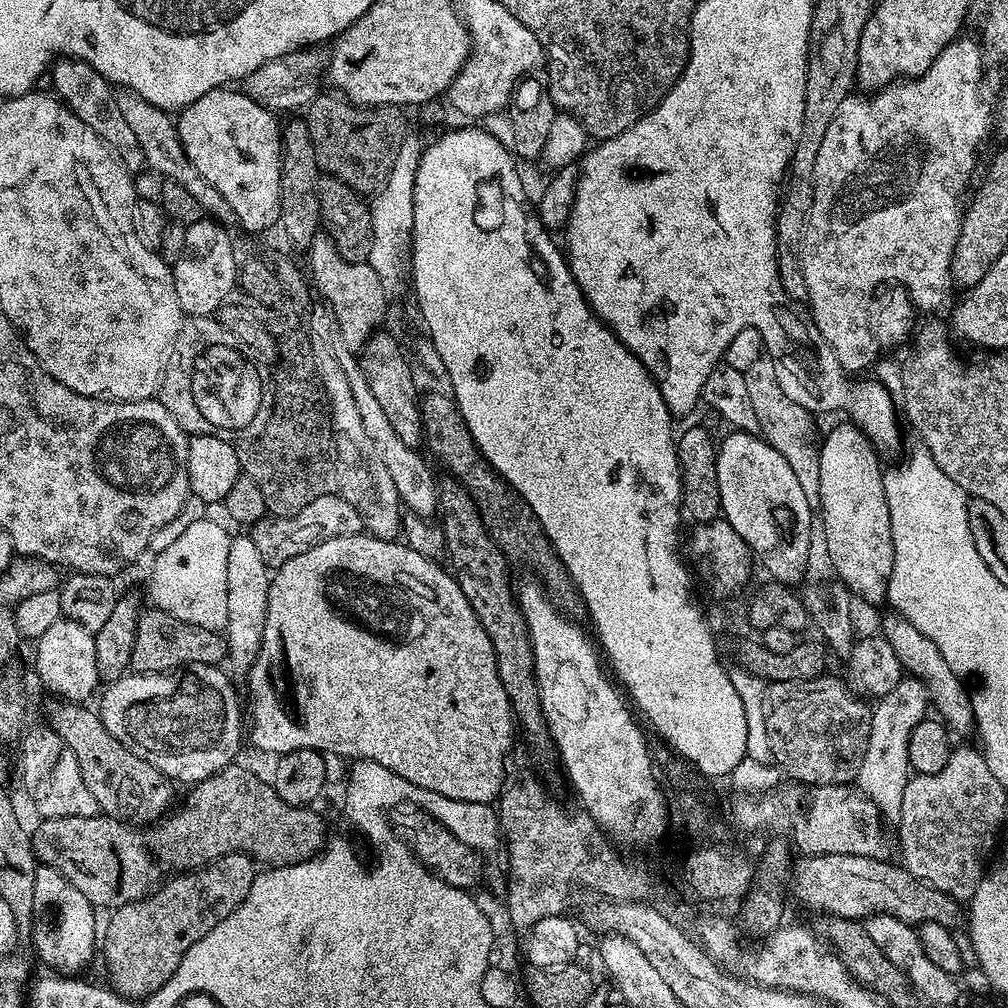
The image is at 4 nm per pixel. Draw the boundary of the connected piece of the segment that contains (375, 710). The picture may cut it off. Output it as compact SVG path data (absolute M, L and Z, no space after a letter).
M361 534L359 536L339 536L338 538L324 540L318 546L314 546L310 550L306 550L294 558L290 558L290 562L286 562L282 567L275 569L275 571L271 573L268 581L266 630L262 630L262 646L254 658L254 666L249 670L246 677L246 683L248 683L248 712L246 708L246 716L247 719L248 716L252 719L252 744L258 751L283 754L285 752L293 752L299 748L309 748L315 752L327 754L329 757L349 756L349 761L352 762L357 760L373 760L374 762L378 762L378 766L386 766L386 770L398 774L398 778L407 782L413 789L425 788L426 790L430 790L433 796L454 798L458 802L478 802L479 804L492 804L493 801L499 797L506 783L504 763L508 760L508 751L512 748L512 739L518 736L516 717L512 710L510 698L502 686L502 678L498 674L496 654L494 652L494 646L490 642L490 634L486 634L482 622L478 620L478 614L474 614L474 610L470 606L466 594L462 594L460 583L456 580L455 575L453 575L447 567L444 567L445 569L439 568L436 563L437 561L433 559L433 557L418 554L418 550L409 548L408 545L403 542L397 542L396 540L380 540L377 536L371 534Z

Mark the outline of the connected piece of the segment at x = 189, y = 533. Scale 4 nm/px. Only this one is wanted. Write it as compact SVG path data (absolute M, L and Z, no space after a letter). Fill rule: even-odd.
M212 518L187 526L166 550L156 554L152 560L152 581L148 584L151 603L182 622L202 626L211 632L220 632L226 626L226 558L230 555L231 541L230 532Z

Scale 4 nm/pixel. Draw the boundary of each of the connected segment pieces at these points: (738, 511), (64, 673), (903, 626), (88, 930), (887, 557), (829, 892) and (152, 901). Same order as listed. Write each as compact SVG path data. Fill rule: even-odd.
M737 430L719 441L716 449L718 494L723 519L746 542L753 557L773 581L796 586L812 556L812 518L805 492L786 458L762 435Z
M61 618L35 641L36 672L57 697L68 702L84 702L101 683L98 662L94 658L94 635L73 620Z
M888 610L888 613L881 618L878 632L893 647L893 654L897 656L903 671L916 680L924 681L931 707L940 711L938 713L939 719L953 733L971 733L974 728L974 721L969 689L966 687L965 681L961 680L958 674L954 674L954 670L950 670L949 663L946 662L942 656L942 651L938 650L934 642L922 634L903 614L895 610Z
M37 867L34 874L34 910L32 911L32 944L44 960L60 968L84 968L98 952L97 909L58 870Z
M843 422L837 428L832 428L828 432L828 437L824 440L824 445L819 445L821 460L821 506L818 516L824 519L824 544L828 547L828 560L832 563L832 568L837 572L839 583L848 589L849 593L861 596L868 604L884 604L887 597L888 579L891 574L891 567L894 566L894 542L891 540L890 510L887 509L887 498L884 493L884 472L880 468L881 457L878 455L872 443L866 438L862 429L857 428L851 422Z
M826 853L799 859L793 867L790 896L804 908L813 908L819 914L842 916L847 920L863 921L875 914L893 916L902 922L919 926L938 922L950 929L962 920L961 901L950 894L914 878L907 868L888 860L874 860L850 854Z
M231 852L204 868L169 875L150 895L115 909L109 915L112 917L108 920L108 929L105 932L103 929L102 932L102 956L104 952L104 960L108 963L108 976L112 979L112 991L123 996L125 1000L143 1002L158 990L162 990L162 986L170 982L174 970L178 970L178 962L182 962L184 952L190 950L190 946L194 946L198 938L210 934L210 930L218 926L222 918L234 914L234 910L242 906L246 894L250 894L250 886L257 871L257 861L252 857L244 852Z

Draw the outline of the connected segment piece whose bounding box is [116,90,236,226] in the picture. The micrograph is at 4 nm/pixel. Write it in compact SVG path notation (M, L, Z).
M127 90L117 91L116 101L122 119L130 125L134 138L138 138L138 146L144 155L145 165L149 169L152 167L160 175L160 178L173 180L186 186L186 190L190 190L190 194L194 194L198 206L202 206L204 213L211 219L219 221L224 226L235 225L236 215L230 210L226 198L222 198L222 194L218 194L218 190L214 190L214 186L210 186L210 182L206 182L206 178L202 178L202 174L198 174L198 170L194 170L190 158L186 158L186 152L180 142L180 135L176 130L173 113L164 112L158 106L150 106L150 102L146 102L144 98L138 98L138 94Z

